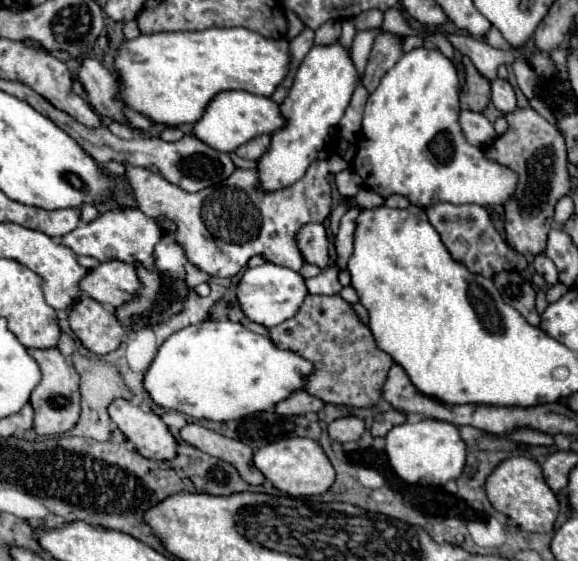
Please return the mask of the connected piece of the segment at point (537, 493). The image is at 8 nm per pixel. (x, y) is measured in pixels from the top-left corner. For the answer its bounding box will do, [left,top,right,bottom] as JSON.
[486,457,558,533]

